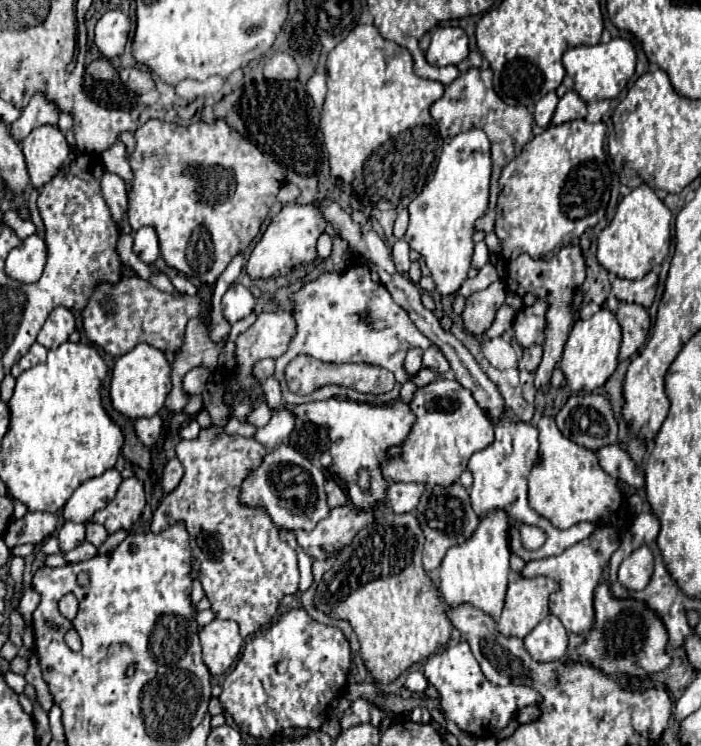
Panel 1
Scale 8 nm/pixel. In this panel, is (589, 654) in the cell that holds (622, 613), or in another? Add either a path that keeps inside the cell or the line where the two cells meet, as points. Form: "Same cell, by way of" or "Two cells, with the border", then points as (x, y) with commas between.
Same cell, by way of (606, 638)

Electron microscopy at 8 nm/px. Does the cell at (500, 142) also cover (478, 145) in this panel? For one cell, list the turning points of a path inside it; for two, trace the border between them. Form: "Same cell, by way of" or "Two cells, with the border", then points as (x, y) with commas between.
Two cells, with the border (444, 139), (474, 129), (483, 130), (489, 139), (492, 151), (492, 170), (488, 210), (485, 212), (484, 217), (480, 217), (474, 225)

